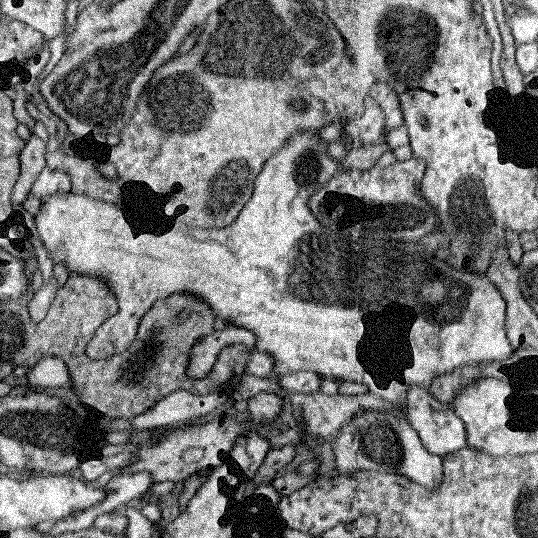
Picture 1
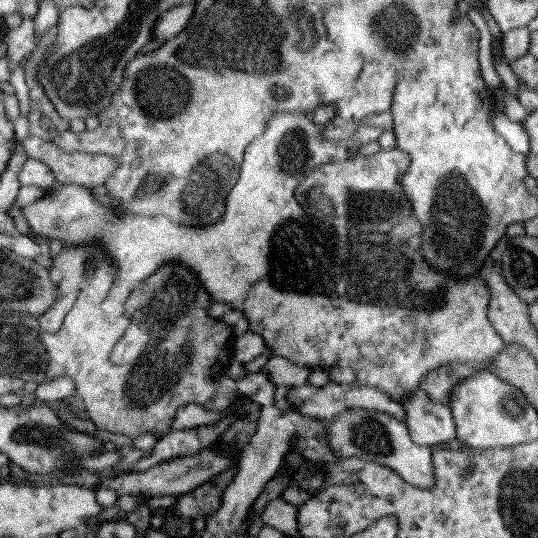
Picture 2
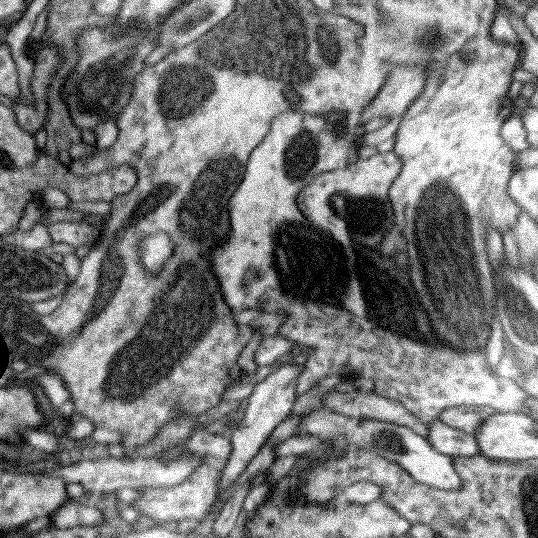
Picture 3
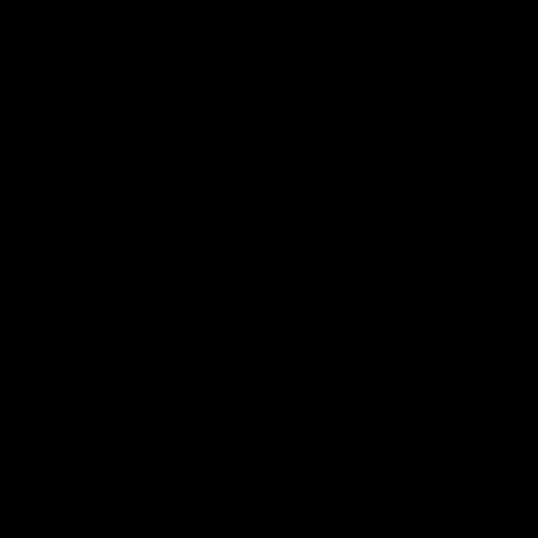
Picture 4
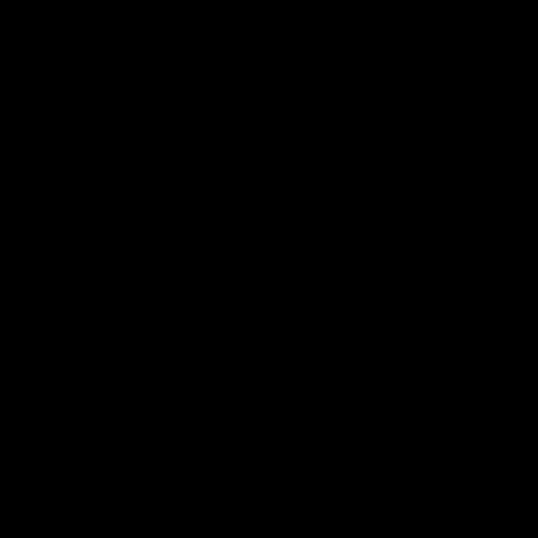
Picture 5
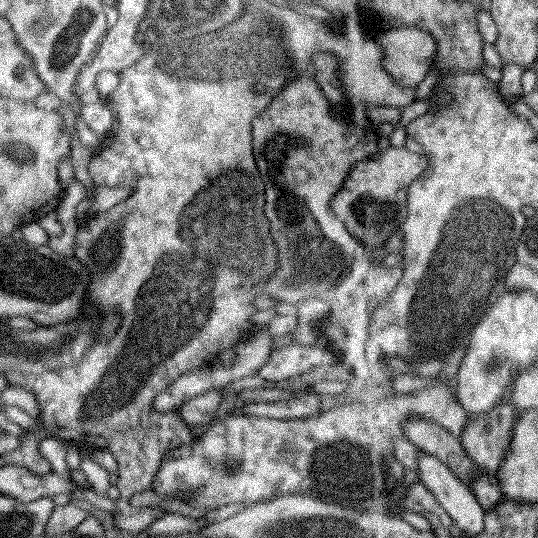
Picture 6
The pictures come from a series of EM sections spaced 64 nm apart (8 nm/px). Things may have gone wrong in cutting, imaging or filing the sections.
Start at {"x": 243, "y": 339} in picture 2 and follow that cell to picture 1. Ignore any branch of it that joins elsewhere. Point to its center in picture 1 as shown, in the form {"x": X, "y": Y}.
{"x": 261, "y": 364}

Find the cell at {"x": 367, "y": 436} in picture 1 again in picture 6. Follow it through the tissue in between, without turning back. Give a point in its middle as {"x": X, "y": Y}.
{"x": 457, "y": 500}

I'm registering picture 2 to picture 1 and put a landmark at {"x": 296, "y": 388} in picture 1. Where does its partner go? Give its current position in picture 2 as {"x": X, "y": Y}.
{"x": 282, "y": 377}

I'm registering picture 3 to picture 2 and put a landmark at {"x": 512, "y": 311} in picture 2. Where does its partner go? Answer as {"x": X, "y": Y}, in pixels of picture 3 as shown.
{"x": 524, "y": 367}

